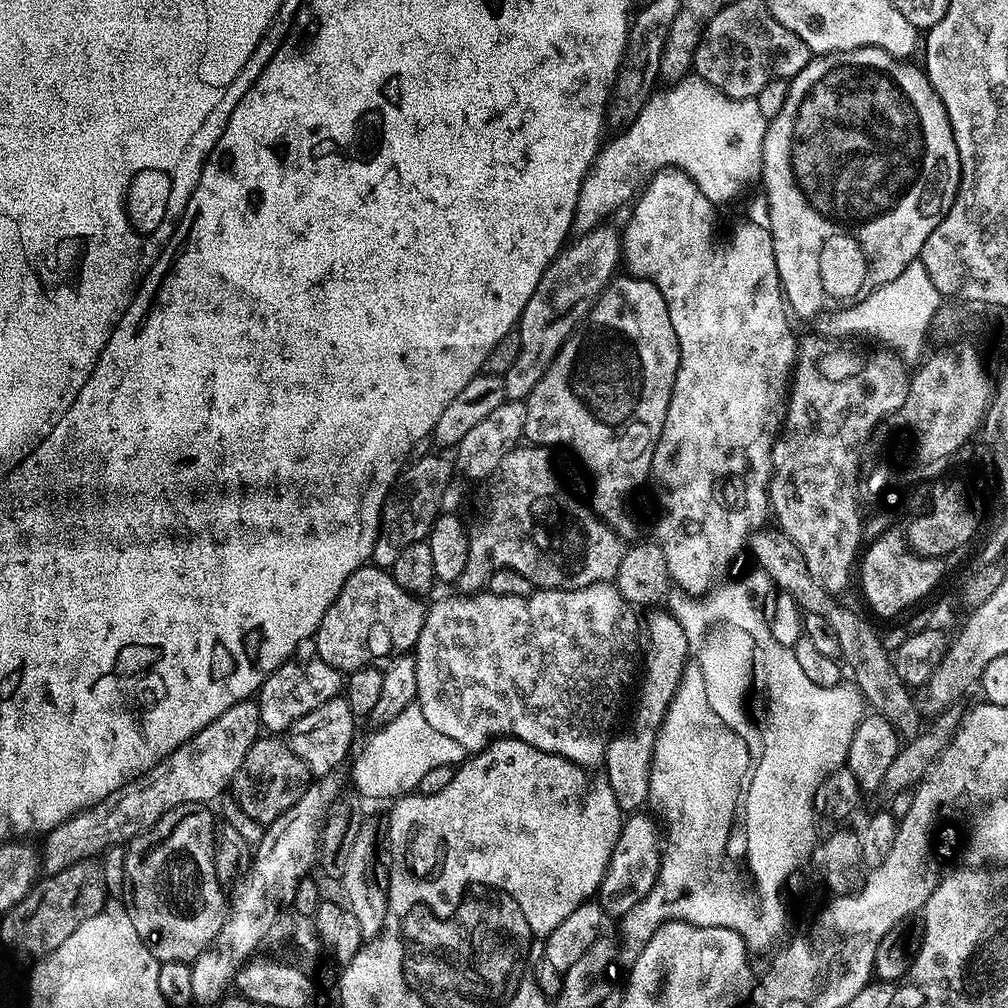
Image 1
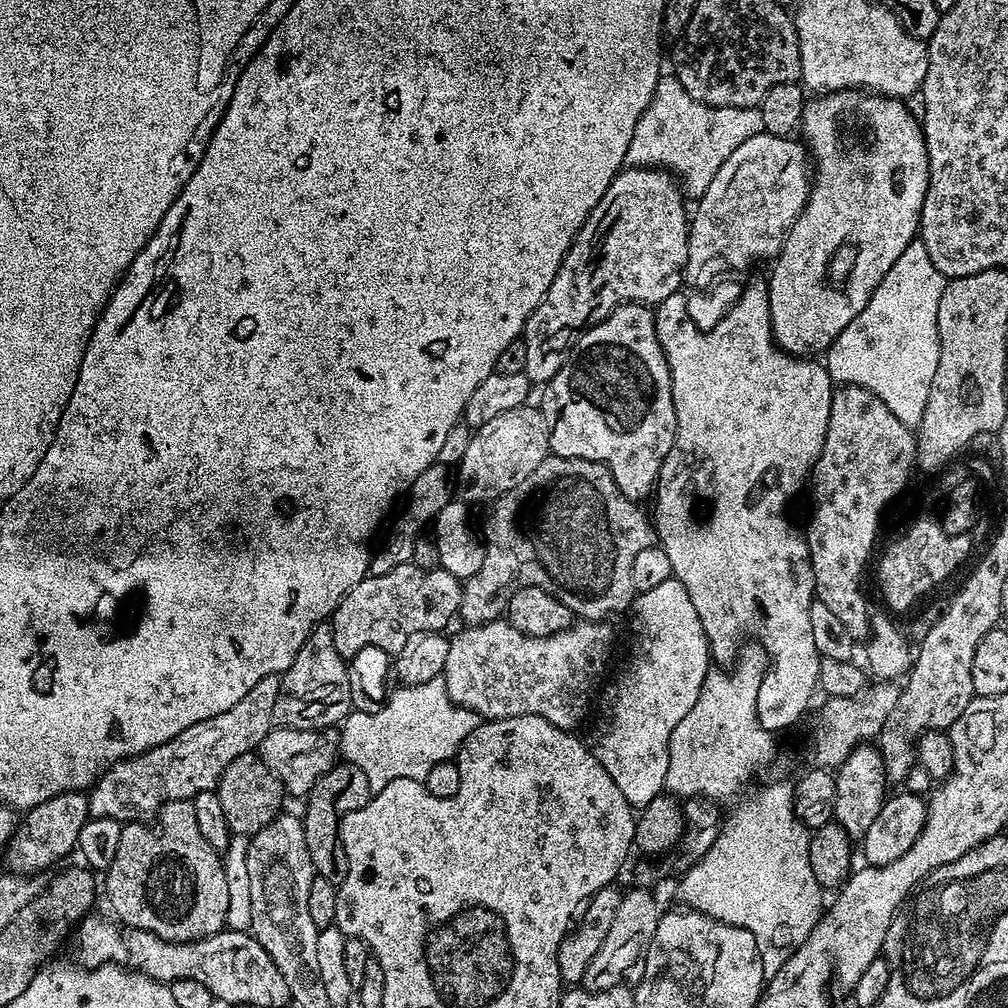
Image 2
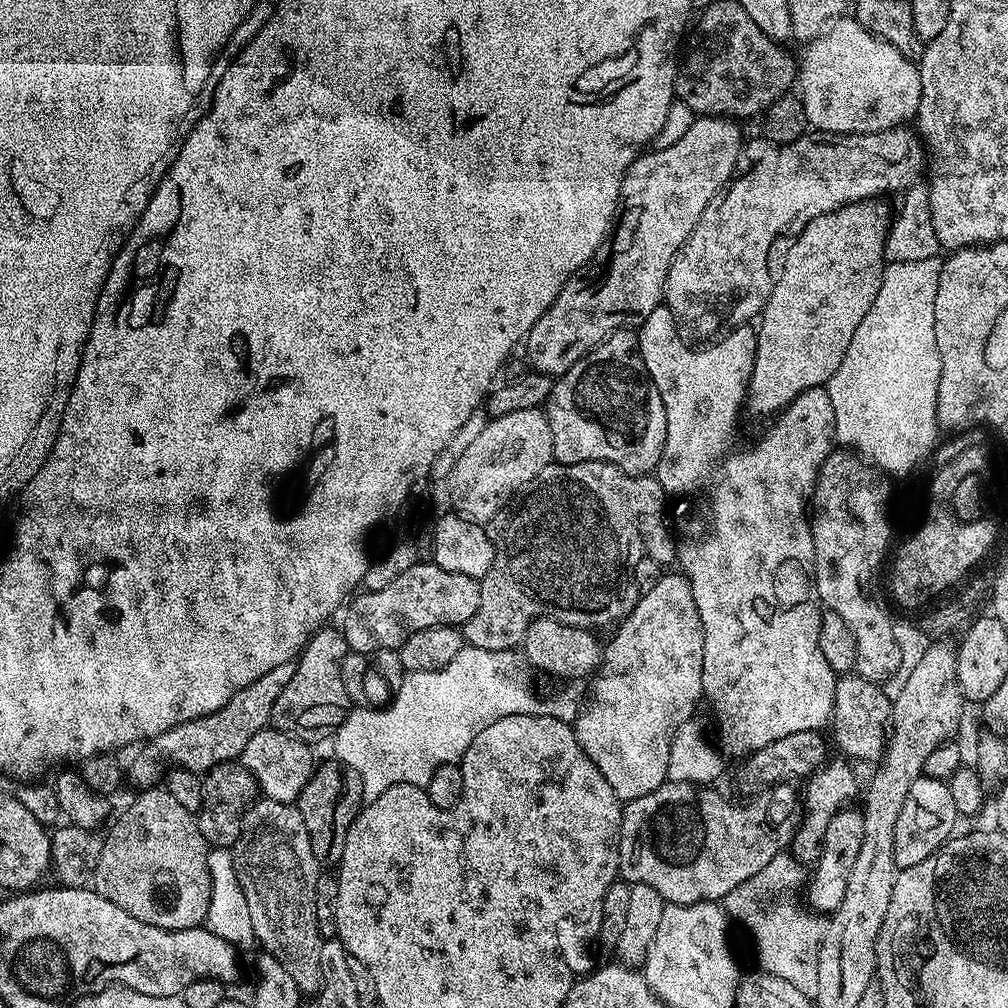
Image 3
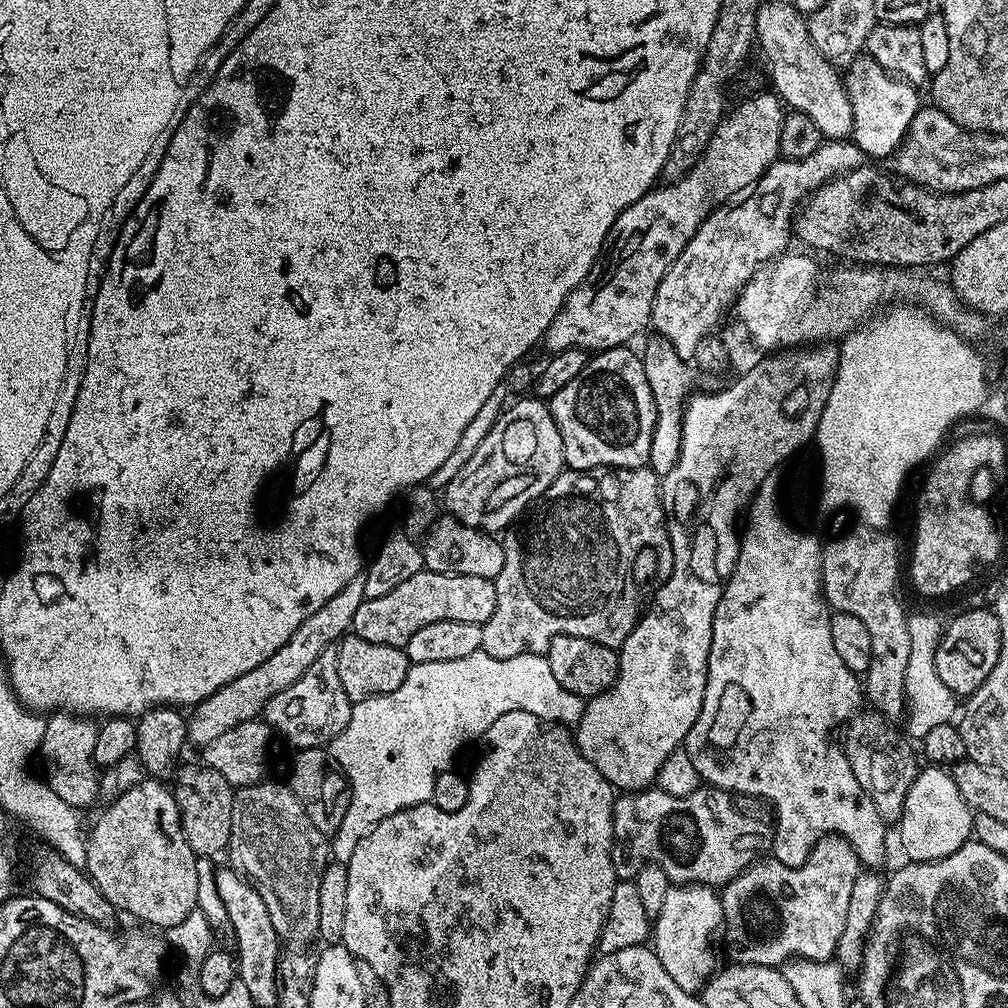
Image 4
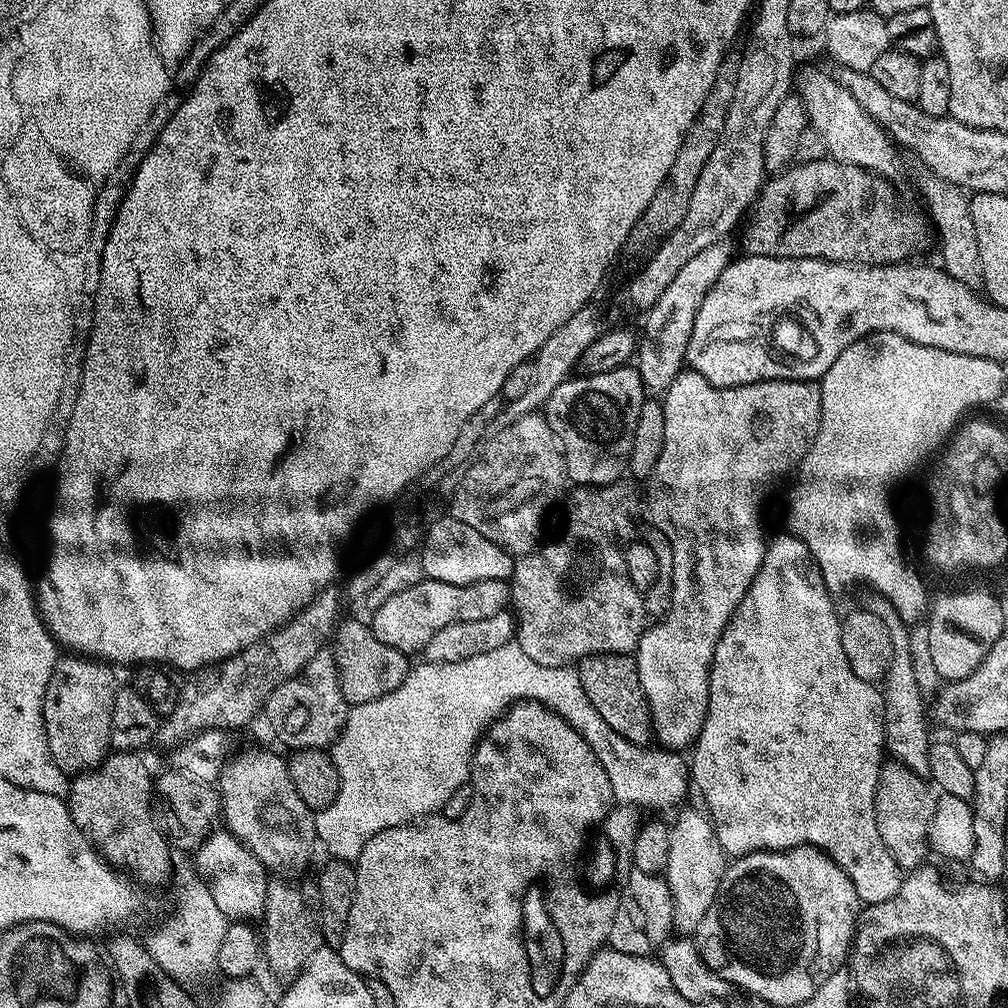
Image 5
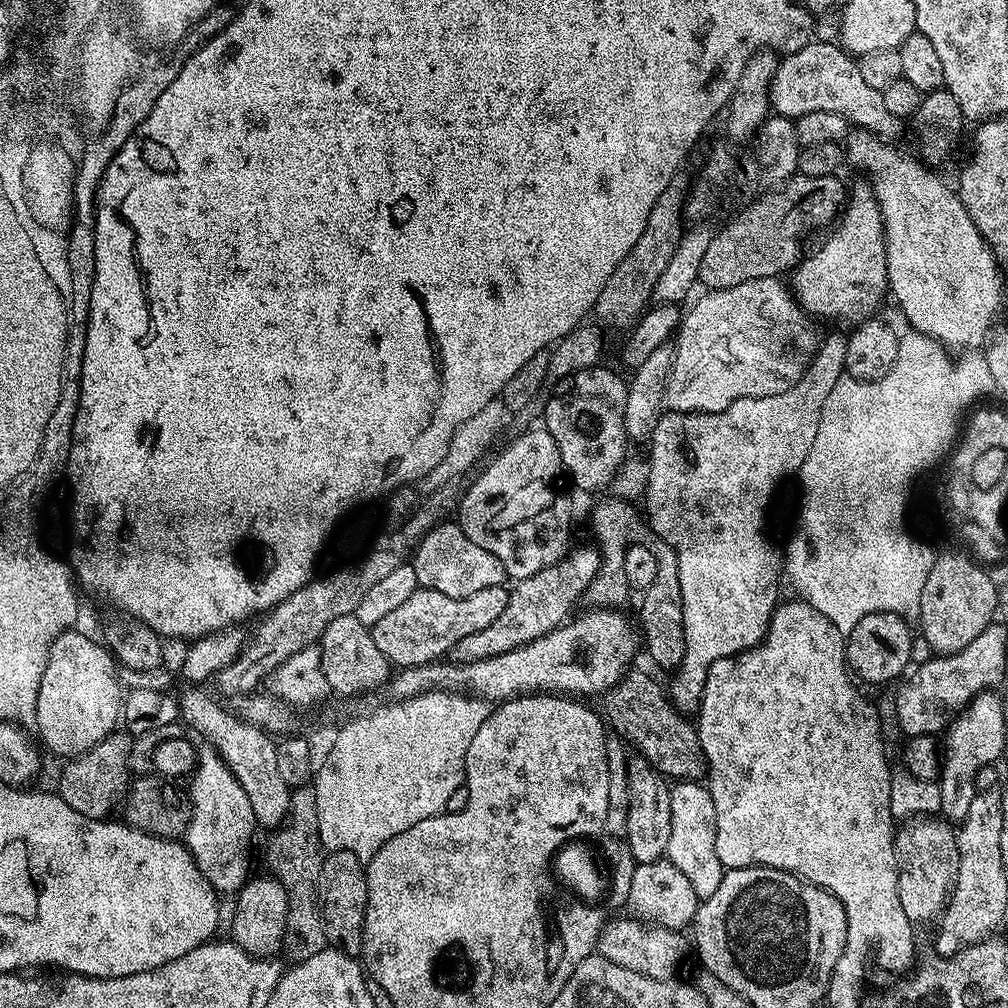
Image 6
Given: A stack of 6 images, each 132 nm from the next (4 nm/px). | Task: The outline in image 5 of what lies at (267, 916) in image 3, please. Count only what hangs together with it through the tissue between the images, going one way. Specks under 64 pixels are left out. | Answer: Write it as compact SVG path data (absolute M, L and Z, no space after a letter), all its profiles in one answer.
M248 748L224 761L220 771L218 791L222 809L222 824L227 831L238 838L258 859L264 863L269 873L280 878L296 876L312 860L312 851L317 851L316 818L313 809L298 798L298 790L294 790L294 782L290 782L288 761L276 752L267 752L264 748Z

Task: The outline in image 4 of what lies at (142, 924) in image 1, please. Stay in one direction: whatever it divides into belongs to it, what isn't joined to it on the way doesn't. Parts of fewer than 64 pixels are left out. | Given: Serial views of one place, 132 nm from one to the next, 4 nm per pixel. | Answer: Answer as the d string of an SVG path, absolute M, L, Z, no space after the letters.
M146 778L132 790L127 790L107 805L108 809L92 824L86 836L86 871L98 890L111 902L117 913L145 920L161 930L170 929L182 922L197 909L198 873L197 856L182 834L180 811L173 789L159 779Z

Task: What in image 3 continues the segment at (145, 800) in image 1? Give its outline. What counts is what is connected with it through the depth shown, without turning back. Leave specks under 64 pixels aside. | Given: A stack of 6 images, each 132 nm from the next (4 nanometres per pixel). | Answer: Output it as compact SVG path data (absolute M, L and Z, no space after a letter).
M295 663L274 666L274 670L262 674L258 682L250 682L250 686L238 690L238 694L234 694L234 698L230 698L230 702L226 702L226 706L222 706L217 712L187 720L166 730L161 736L153 736L139 749L141 752L137 754L132 769L129 772L127 769L127 779L129 776L137 784L137 789L143 790L161 783L162 773L166 768L164 763L167 760L169 765L185 768L197 774L207 773L208 769L216 764L235 761L246 746L246 742L250 742L254 734L269 727L274 702L278 694L286 690L286 682L294 678L295 669Z

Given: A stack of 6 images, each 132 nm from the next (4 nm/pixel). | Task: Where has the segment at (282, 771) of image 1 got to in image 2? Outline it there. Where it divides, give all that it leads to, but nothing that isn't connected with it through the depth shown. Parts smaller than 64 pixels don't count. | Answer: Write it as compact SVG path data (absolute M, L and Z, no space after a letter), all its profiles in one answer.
M259 754L234 758L234 762L226 766L214 791L222 804L225 820L233 837L250 838L258 830L262 830L262 826L270 823L275 816L281 815L283 808L280 807L286 801L284 783L274 770L270 770L270 766L266 766Z

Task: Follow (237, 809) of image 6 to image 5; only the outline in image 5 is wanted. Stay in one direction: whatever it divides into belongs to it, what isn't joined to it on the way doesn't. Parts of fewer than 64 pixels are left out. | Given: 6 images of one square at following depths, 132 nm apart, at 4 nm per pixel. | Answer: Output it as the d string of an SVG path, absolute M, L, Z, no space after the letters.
M213 830L194 852L196 870L214 903L229 921L252 922L263 917L270 873L264 863L227 830Z

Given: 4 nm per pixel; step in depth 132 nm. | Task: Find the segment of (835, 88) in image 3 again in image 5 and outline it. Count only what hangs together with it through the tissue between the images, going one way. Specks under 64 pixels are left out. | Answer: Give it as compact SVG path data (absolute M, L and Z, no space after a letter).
M920 170L916 184L924 195L928 212L932 215L932 224L940 235L940 260L944 271L949 272L958 282L973 290L983 289L984 279L978 262L978 236L974 234L974 218L970 218L970 196L954 182L938 178L938 174Z

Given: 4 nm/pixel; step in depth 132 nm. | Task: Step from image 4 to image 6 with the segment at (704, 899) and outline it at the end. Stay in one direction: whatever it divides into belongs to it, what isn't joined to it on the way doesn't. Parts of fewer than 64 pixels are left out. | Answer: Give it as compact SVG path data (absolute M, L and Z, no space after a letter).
M676 782L670 792L671 831L666 859L694 886L694 894L706 897L718 890L726 871L724 862L718 858L716 849L716 803L708 793L707 787L700 782Z

